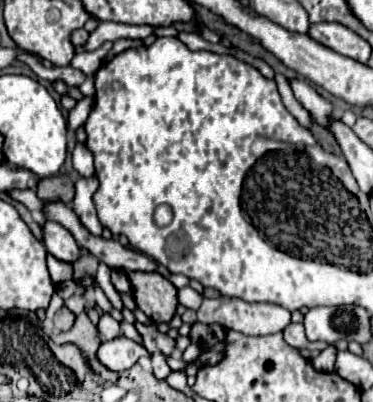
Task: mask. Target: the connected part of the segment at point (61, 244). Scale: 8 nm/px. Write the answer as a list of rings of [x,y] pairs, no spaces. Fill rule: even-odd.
[[[47,220],[43,224],[43,246],[57,260],[75,262],[79,258],[79,244],[75,242],[75,238],[53,220]]]

